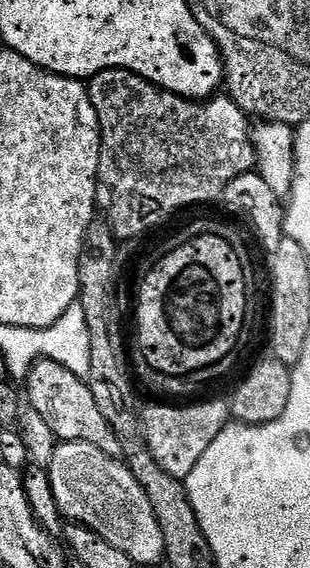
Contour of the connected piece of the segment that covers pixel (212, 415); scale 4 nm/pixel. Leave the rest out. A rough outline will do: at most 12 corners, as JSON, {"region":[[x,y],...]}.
{"region":[[228,400],[147,407],[157,465],[186,480],[232,422]]}

